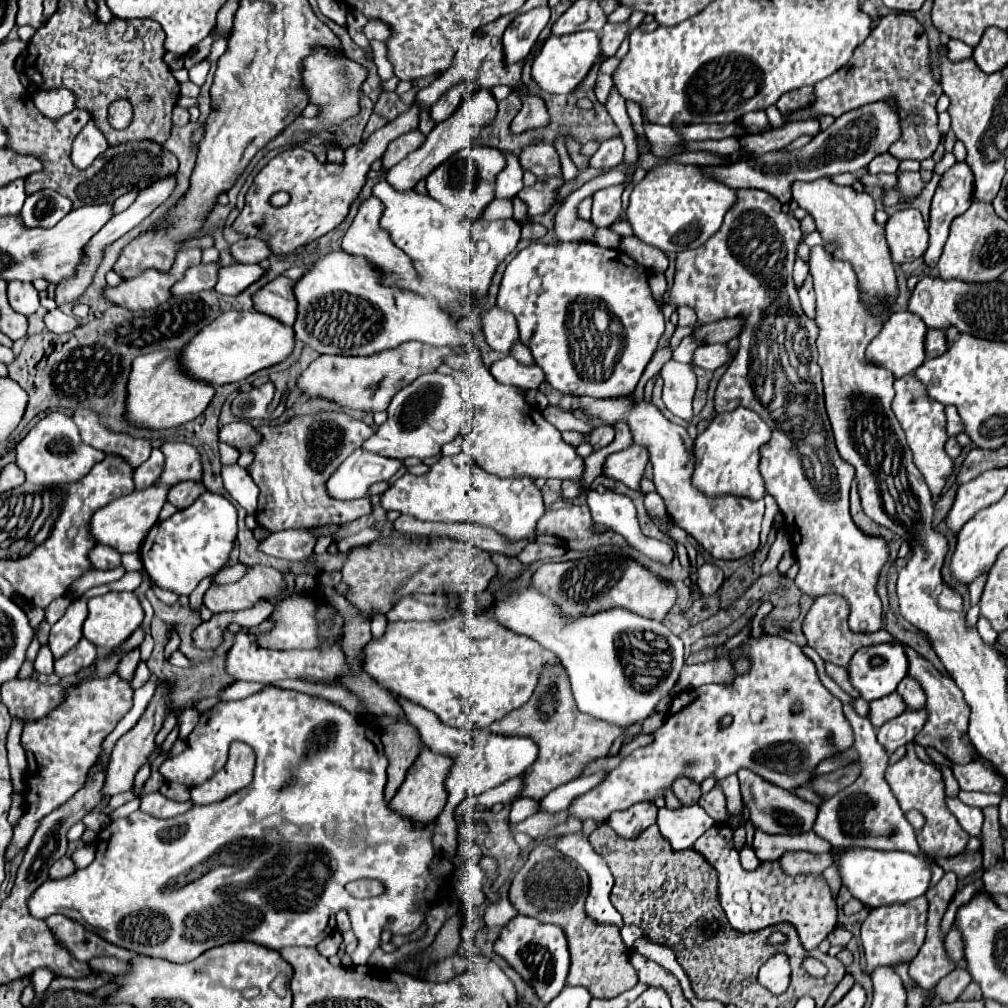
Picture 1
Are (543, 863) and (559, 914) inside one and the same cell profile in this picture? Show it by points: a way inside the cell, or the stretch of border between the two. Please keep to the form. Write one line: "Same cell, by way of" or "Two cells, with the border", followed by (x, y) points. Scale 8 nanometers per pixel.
Same cell, by way of (555, 888)

